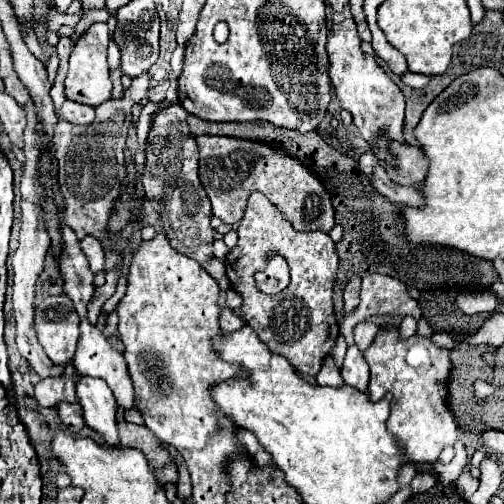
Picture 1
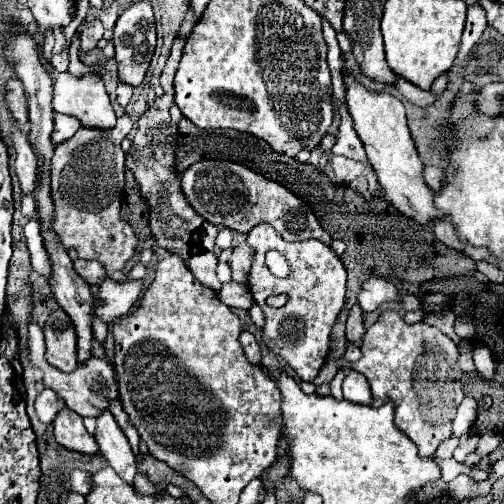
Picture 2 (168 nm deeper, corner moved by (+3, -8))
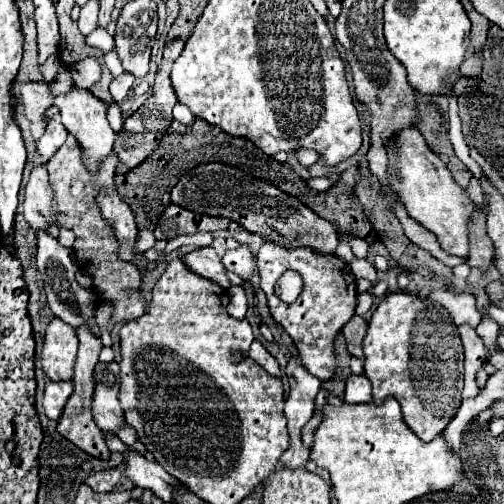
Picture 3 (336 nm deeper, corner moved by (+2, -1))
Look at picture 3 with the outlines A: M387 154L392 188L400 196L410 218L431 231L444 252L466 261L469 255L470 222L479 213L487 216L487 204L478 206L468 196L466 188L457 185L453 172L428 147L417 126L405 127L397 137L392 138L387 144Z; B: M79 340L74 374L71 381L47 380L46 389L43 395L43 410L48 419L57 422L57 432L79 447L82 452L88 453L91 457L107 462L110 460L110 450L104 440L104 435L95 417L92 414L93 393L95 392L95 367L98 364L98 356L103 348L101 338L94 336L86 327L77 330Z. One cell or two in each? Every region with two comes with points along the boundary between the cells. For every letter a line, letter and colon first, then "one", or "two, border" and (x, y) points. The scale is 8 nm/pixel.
A: one
B: two, border (71, 382), (73, 385), (72, 392), (63, 406), (57, 422)

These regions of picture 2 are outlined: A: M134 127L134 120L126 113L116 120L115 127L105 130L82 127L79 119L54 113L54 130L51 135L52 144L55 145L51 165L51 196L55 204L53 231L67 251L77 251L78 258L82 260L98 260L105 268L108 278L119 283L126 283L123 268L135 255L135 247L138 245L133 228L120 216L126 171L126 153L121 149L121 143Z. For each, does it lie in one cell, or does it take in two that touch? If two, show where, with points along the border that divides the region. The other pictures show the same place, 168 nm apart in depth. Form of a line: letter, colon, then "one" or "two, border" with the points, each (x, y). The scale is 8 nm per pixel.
A: two, border (82, 127), (70, 137), (55, 145)

